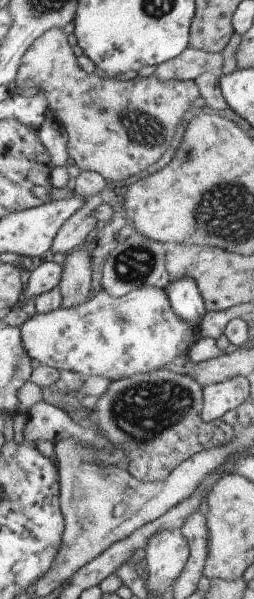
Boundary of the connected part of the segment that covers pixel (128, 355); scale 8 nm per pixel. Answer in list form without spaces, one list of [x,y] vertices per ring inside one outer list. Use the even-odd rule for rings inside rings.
[[[140,286],[118,298],[97,290],[74,308],[35,313],[21,326],[20,336],[33,363],[48,366],[54,373],[71,371],[81,378],[106,376],[114,380],[148,373],[176,360],[196,330],[197,324],[184,322],[172,312],[162,287]]]

